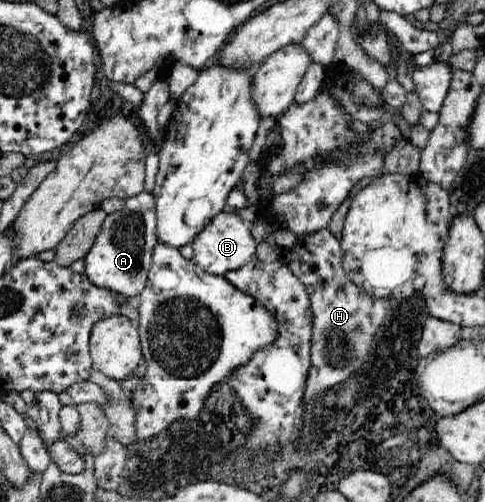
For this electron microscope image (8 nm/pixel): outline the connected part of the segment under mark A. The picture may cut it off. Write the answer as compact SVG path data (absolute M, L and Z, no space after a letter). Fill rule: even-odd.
M147 191L126 199L122 210L115 211L105 218L95 244L84 257L85 275L91 283L125 297L141 295L147 284L152 253L160 242L156 234L155 197Z

